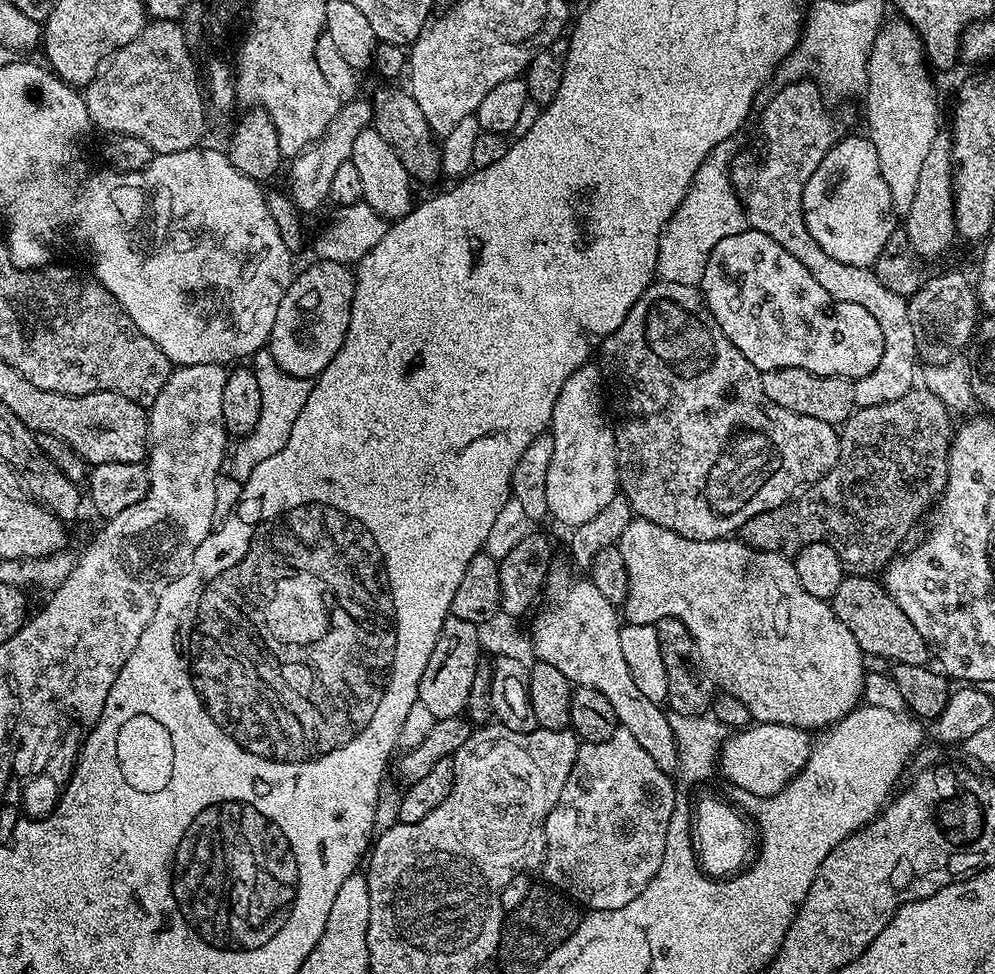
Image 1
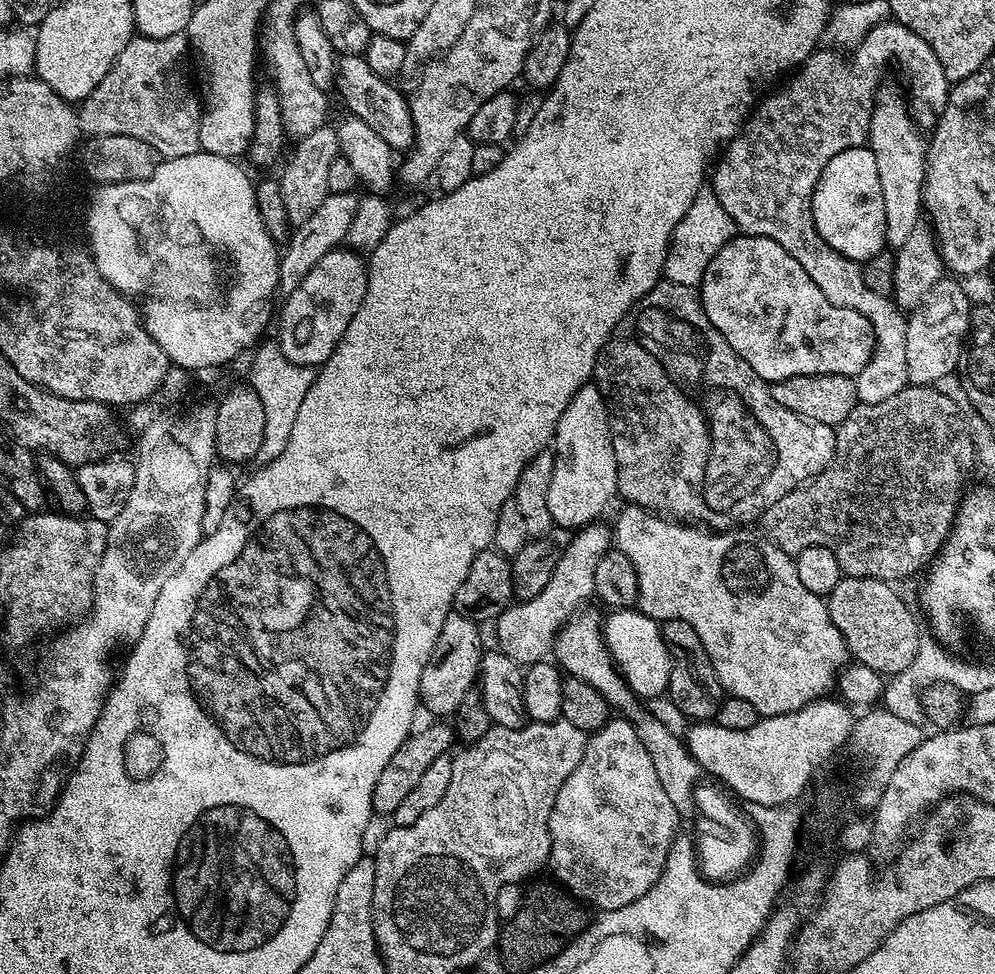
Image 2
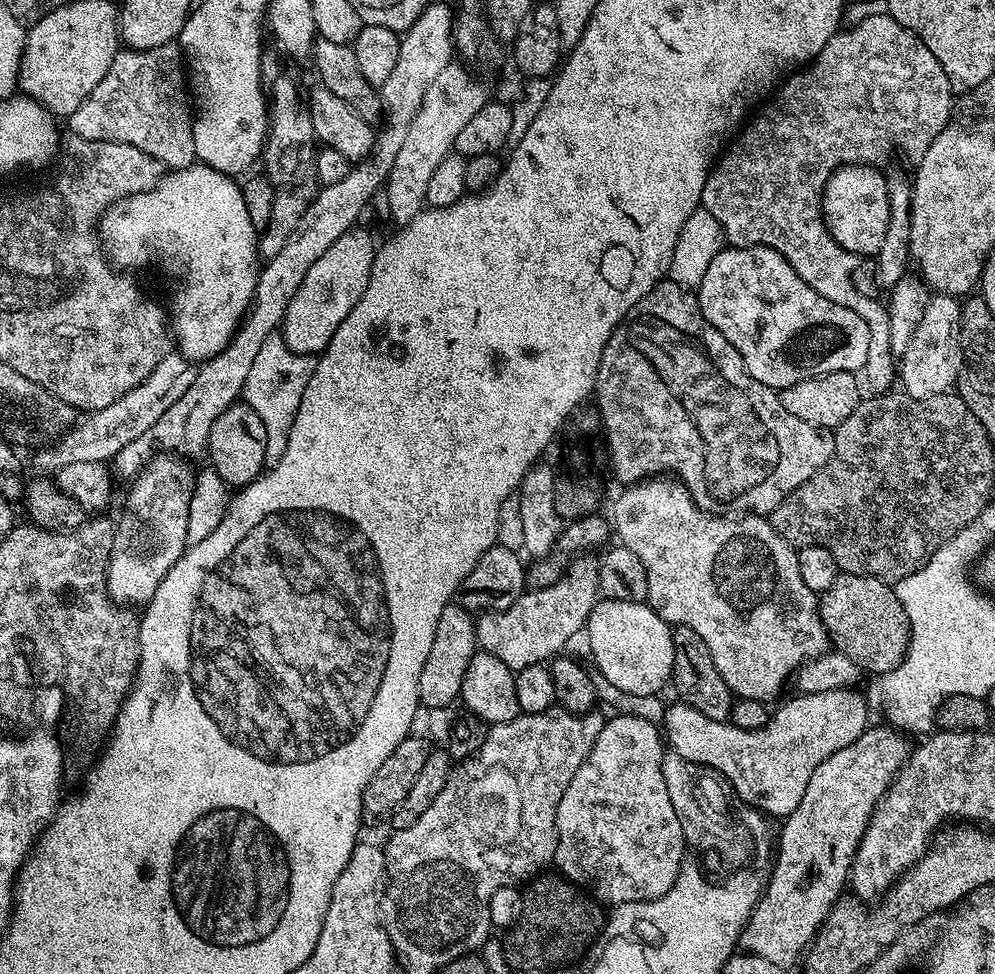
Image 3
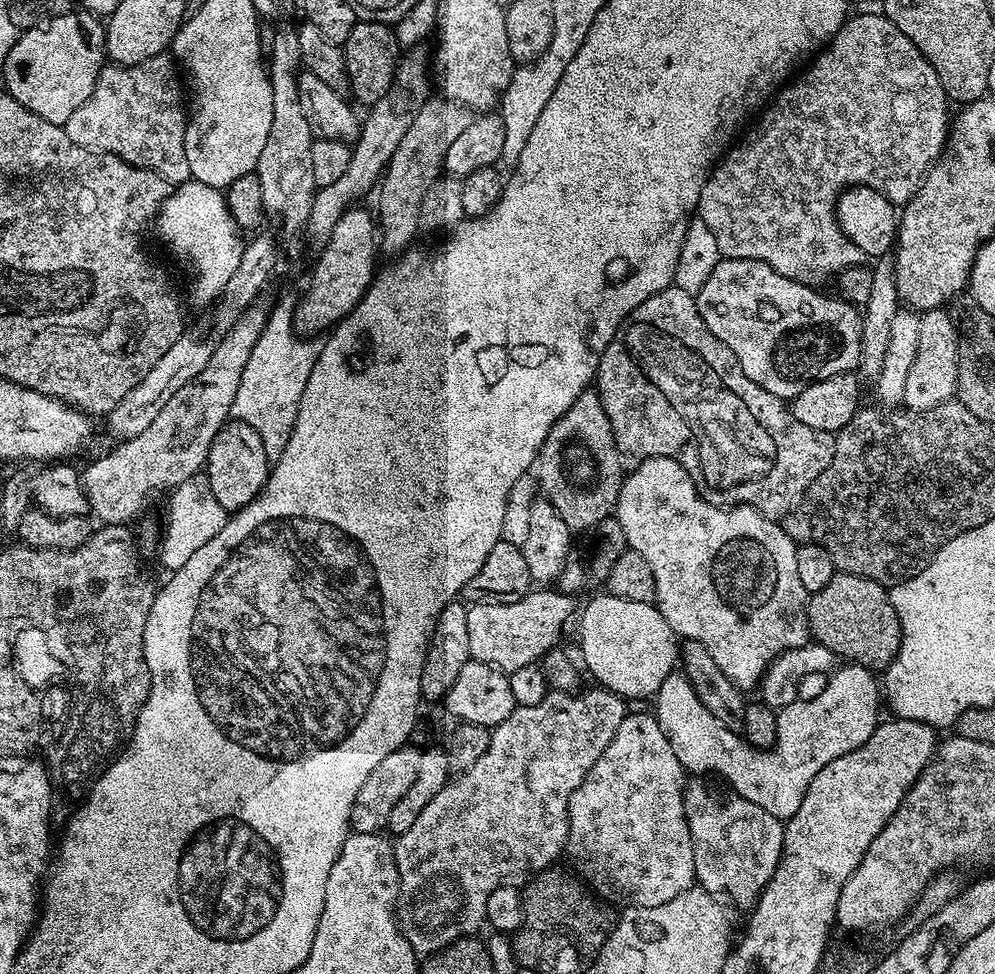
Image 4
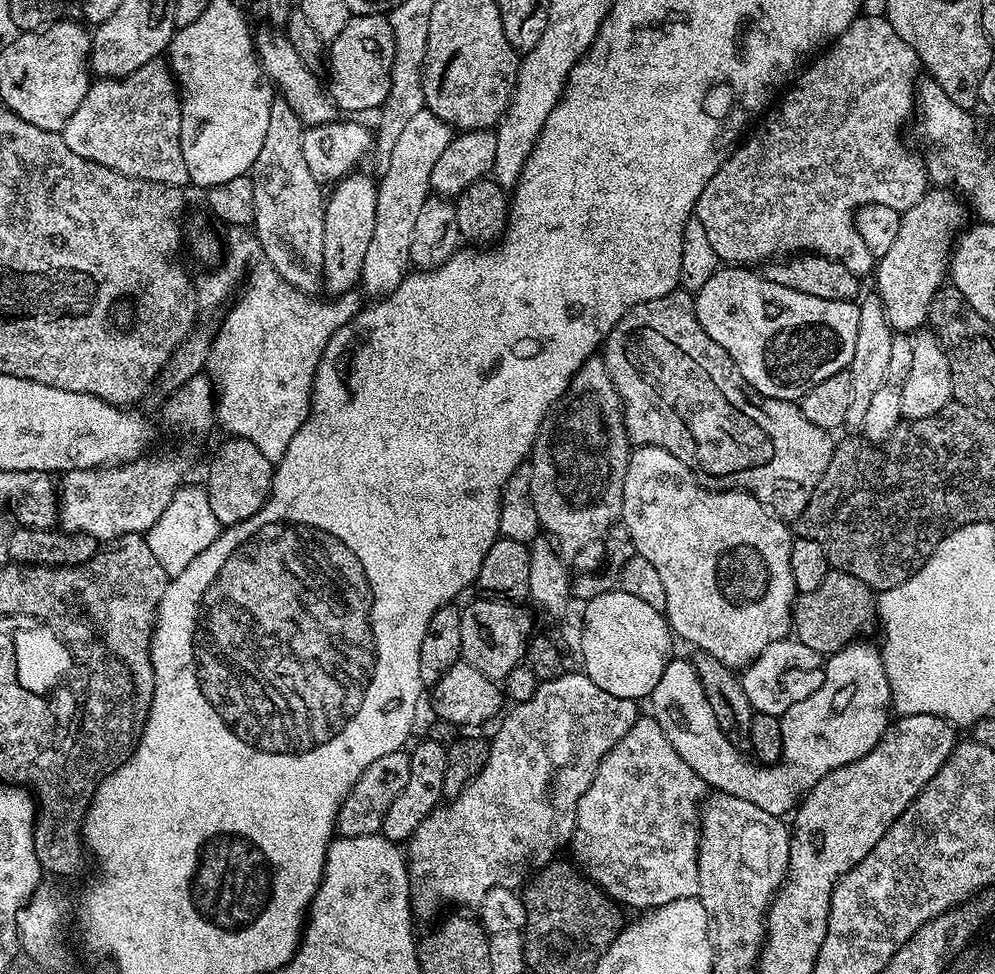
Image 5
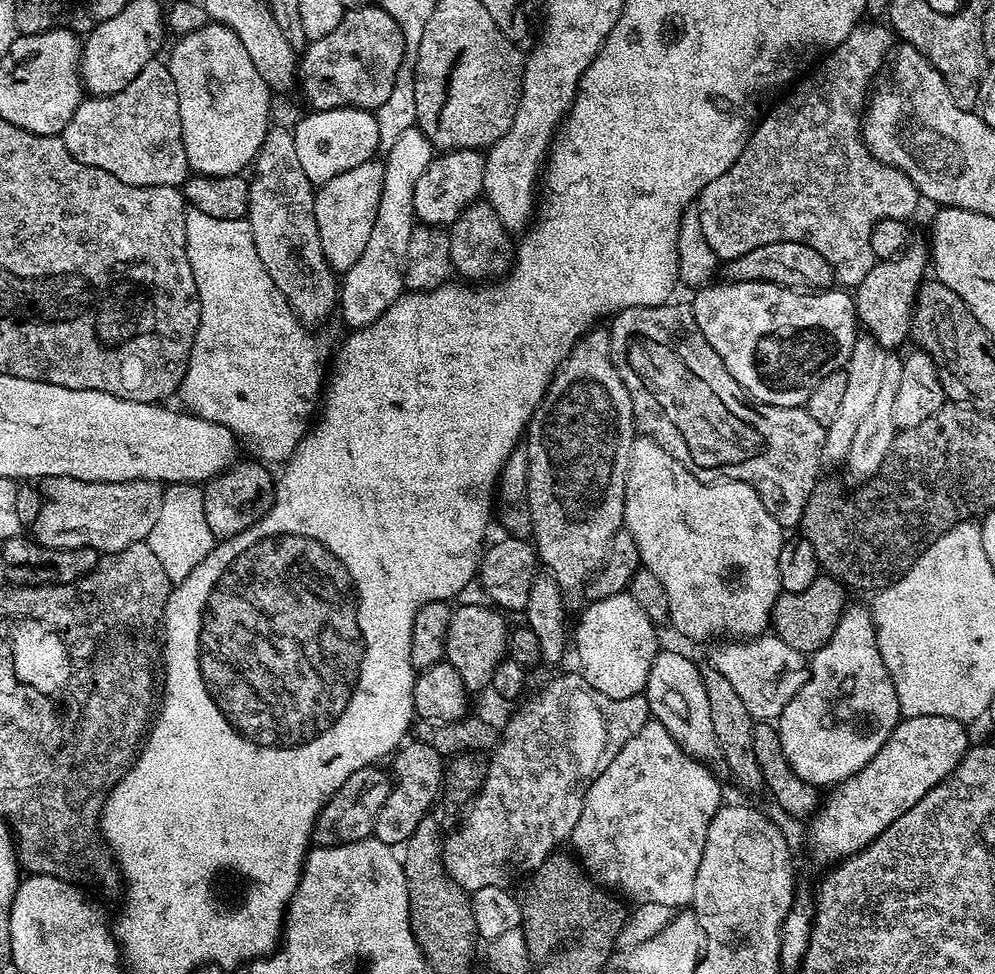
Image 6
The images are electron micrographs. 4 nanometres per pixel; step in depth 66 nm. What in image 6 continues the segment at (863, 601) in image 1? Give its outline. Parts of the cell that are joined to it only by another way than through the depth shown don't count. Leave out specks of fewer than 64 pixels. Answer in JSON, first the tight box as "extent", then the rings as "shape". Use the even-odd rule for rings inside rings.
{"extent":[770,574,846,654],"shape":[[[827,574],[817,576],[816,581],[806,590],[784,592],[776,599],[770,617],[775,635],[780,636],[782,642],[786,642],[786,646],[794,646],[794,650],[805,654],[817,652],[828,643],[838,626],[841,614],[846,610],[844,595],[846,595],[844,585]]]}

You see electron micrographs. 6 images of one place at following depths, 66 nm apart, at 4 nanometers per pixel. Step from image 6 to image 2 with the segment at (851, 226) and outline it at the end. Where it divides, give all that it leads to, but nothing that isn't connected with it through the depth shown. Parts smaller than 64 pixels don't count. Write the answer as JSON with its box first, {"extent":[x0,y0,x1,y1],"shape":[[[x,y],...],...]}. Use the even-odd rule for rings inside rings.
{"extent":[710,18,950,404],"shape":[[[891,18],[874,26],[862,38],[860,44],[847,53],[849,56],[839,56],[841,53],[836,50],[828,51],[832,52],[823,52],[823,50],[813,52],[800,65],[795,74],[789,75],[775,91],[765,95],[757,103],[748,119],[745,120],[743,128],[737,132],[735,138],[728,141],[719,157],[721,160],[715,161],[710,172],[710,190],[715,194],[716,201],[720,203],[722,210],[726,210],[726,214],[730,214],[730,218],[743,235],[761,236],[778,242],[778,246],[782,246],[782,250],[786,250],[786,254],[790,254],[790,258],[797,260],[802,266],[802,270],[806,270],[806,274],[810,274],[814,286],[818,286],[818,290],[822,290],[822,294],[826,294],[826,298],[831,304],[846,310],[854,310],[858,314],[862,314],[862,318],[866,318],[872,323],[876,345],[872,351],[870,362],[866,362],[866,366],[862,366],[862,370],[854,379],[857,401],[861,404],[873,404],[874,402],[882,402],[886,398],[898,394],[898,390],[909,387],[908,371],[906,370],[908,318],[892,296],[874,294],[874,290],[870,290],[870,286],[866,286],[861,261],[846,258],[842,254],[838,254],[838,250],[826,246],[826,242],[814,226],[812,195],[818,186],[818,178],[822,174],[826,162],[830,162],[830,158],[834,158],[834,154],[842,154],[842,150],[865,147],[872,107],[876,105],[876,94],[881,87],[880,79],[883,78],[888,63],[891,61],[896,63],[900,67],[901,74],[908,79],[906,92],[910,97],[912,119],[924,130],[935,128],[937,120],[944,113],[950,82],[946,78],[946,70],[942,70],[942,62],[938,62],[938,54],[934,54],[934,50],[930,50],[928,43],[922,38],[918,38],[918,34],[914,34],[914,30],[896,23]]]}

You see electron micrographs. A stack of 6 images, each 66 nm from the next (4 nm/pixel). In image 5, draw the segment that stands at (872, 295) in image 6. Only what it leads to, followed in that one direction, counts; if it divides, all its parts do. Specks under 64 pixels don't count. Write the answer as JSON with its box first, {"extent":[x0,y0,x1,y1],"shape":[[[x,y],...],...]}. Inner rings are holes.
{"extent":[875,187,969,334],"shape":[[[929,187],[918,202],[900,212],[898,235],[890,250],[875,261],[876,292],[893,333],[911,334],[927,321],[934,294],[945,287],[950,276],[950,257],[958,233],[965,227],[969,209],[955,191]]]}

